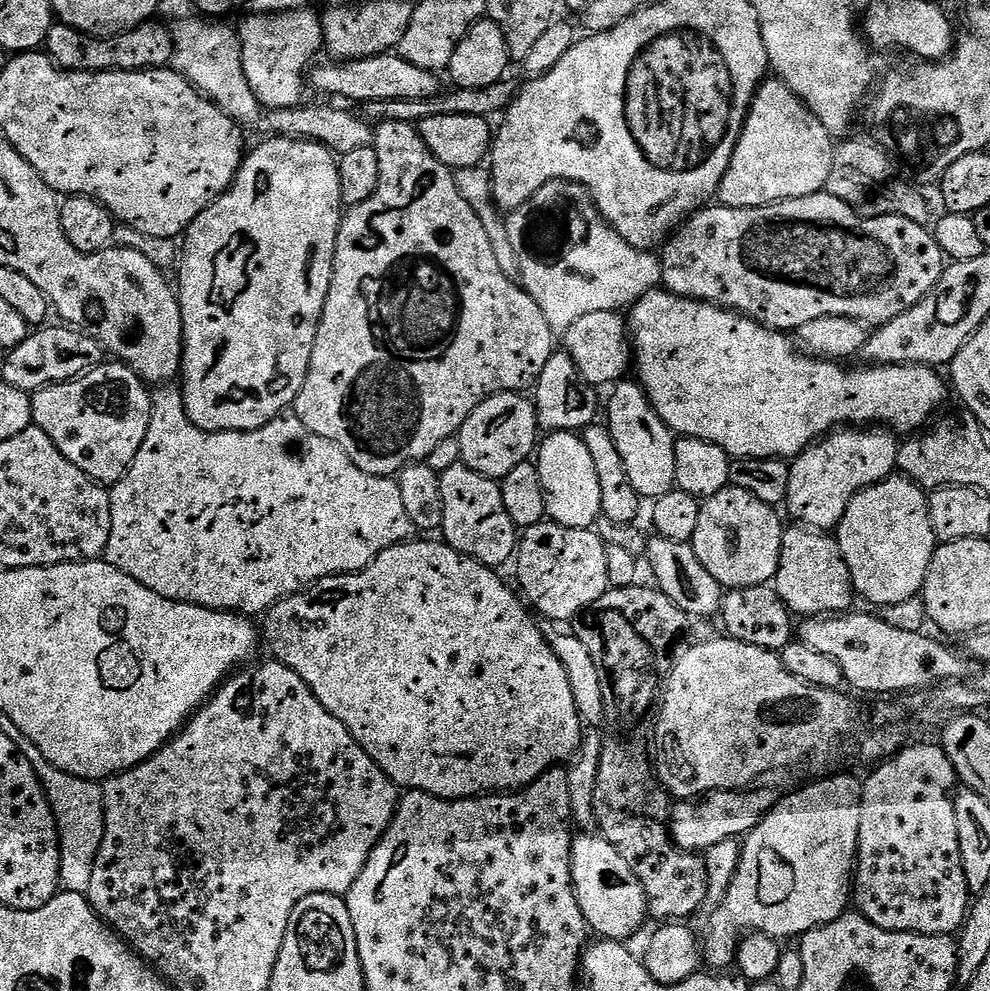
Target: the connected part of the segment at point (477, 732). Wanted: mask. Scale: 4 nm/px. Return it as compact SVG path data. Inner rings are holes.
M412 538L382 550L382 554L378 554L378 558L374 558L374 562L370 562L370 566L362 572L328 576L303 592L279 600L263 617L262 636L266 648L272 651L271 655L294 670L294 674L298 674L298 678L310 686L314 698L318 698L318 702L322 702L322 706L326 706L326 710L330 710L330 714L334 714L334 718L346 726L358 746L370 754L372 761L391 778L393 784L404 790L429 792L444 800L466 800L485 794L512 794L527 788L548 769L571 761L580 750L585 729L578 706L574 706L574 690L570 690L566 666L548 645L547 635L543 631L540 633L539 626L532 621L533 613L526 607L525 601L500 581L500 574L485 564L469 560L439 539Z

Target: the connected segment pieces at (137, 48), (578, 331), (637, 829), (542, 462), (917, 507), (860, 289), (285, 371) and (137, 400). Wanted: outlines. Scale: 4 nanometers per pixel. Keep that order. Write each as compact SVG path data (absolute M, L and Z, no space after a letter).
M155 19L147 20L145 24L140 24L136 28L129 28L127 32L104 34L99 38L92 34L85 35L68 24L56 22L48 31L46 52L61 68L67 68L69 72L141 72L144 68L169 67L176 55L176 47L167 23L157 22Z
M599 311L580 318L570 326L570 330L563 333L563 351L567 352L570 358L574 358L574 366L578 366L578 374L582 374L587 384L597 390L603 389L603 384L612 386L625 379L633 367L632 338L627 319L622 317L621 313Z
M633 586L631 588L613 588L609 587L608 593L594 605L594 612L600 615L600 632L604 635L604 660L602 656L602 672L606 677L604 680L604 719L606 721L606 735L604 736L604 749L602 750L602 762L598 770L598 786L594 786L594 814L596 815L595 827L600 828L599 835L603 839L610 842L610 846L614 846L614 850L618 850L618 854L622 854L622 858L626 858L626 863L630 866L630 870L634 870L634 874L638 878L638 882L642 882L642 890L648 899L648 915L656 922L684 922L692 916L704 904L704 899L708 896L708 868L704 865L705 857L695 852L683 852L680 848L672 843L672 834L670 825L672 823L672 809L674 807L673 797L667 788L660 783L657 773L654 771L654 760L648 757L648 748L644 744L639 744L631 732L643 722L648 716L648 711L657 707L658 701L662 696L662 681L667 677L670 671L670 657L673 655L672 643L687 630L690 624L690 618L678 605L670 598L666 598L666 594L655 586L649 588L640 588L641 586Z
M550 432L539 441L534 456L538 478L542 478L542 494L546 498L547 519L567 528L592 528L602 516L602 486L594 471L594 458L586 450L583 435L574 432Z
M899 474L859 492L840 519L834 539L850 570L855 595L865 596L876 606L904 603L919 597L938 547L925 489Z
M827 190L815 192L806 198L781 200L779 204L765 204L762 208L725 208L723 206L705 206L695 213L666 243L661 251L663 266L663 287L676 296L689 297L691 300L703 300L706 304L717 304L720 308L730 308L741 312L767 328L777 329L785 334L814 322L814 318L827 316L845 316L858 320L865 326L879 326L909 312L922 298L926 298L936 288L946 267L946 257L938 246L935 235L925 225L901 216L866 216L853 210L842 198L834 198Z
M285 136L265 139L265 144L260 144L256 149L249 151L244 157L243 164L240 165L236 180L226 189L222 195L213 202L209 208L202 210L198 218L192 220L192 224L187 230L182 240L182 259L178 264L178 273L180 272L180 284L178 283L178 295L180 297L180 309L182 310L182 322L184 323L184 363L182 365L182 391L184 393L184 412L190 418L194 426L198 426L207 432L249 432L258 430L266 426L275 416L287 413L295 405L298 394L306 382L306 374L310 366L310 354L314 354L314 338L318 334L320 319L326 306L326 298L330 294L332 285L332 275L334 274L334 258L336 257L336 243L338 242L338 230L342 219L342 182L340 181L340 166L337 157L332 149L325 148L323 144L316 143L315 140L288 140Z
M105 362L75 380L40 388L31 393L31 398L33 425L41 428L52 439L54 446L62 450L64 457L78 466L78 470L105 486L116 484L128 473L128 467L134 462L146 432L150 430L152 392L139 374L123 362Z

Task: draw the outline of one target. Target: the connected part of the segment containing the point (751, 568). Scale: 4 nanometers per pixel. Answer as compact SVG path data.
M731 486L723 488L721 492L701 503L698 530L694 530L694 538L690 542L694 554L698 554L698 562L702 562L709 574L728 590L775 581L785 530L785 525L780 524L780 516L776 512L779 511L773 505L758 502L758 498L754 498L754 494L746 494L746 490Z

